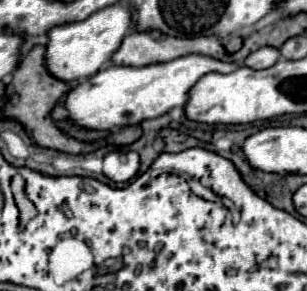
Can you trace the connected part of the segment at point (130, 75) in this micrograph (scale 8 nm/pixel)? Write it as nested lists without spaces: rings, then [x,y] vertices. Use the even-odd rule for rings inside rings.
[[[189,54],[189,56],[181,56],[181,58],[175,58],[175,60],[171,60],[171,62],[163,62],[163,64],[151,64],[151,66],[143,66],[143,68],[121,68],[121,66],[111,66],[111,68],[105,68],[105,70],[99,70],[97,74],[93,74],[91,78],[87,79],[81,79],[81,80],[74,80],[72,83],[70,83],[71,87],[73,90],[69,90],[69,94],[65,96],[65,100],[61,99],[60,102],[63,102],[64,106],[64,101],[65,101],[65,110],[67,110],[67,114],[69,114],[69,120],[73,120],[79,128],[85,128],[85,130],[111,130],[111,128],[115,128],[115,126],[119,126],[119,128],[123,128],[123,126],[131,126],[131,124],[139,124],[139,122],[143,122],[143,120],[147,120],[147,118],[157,118],[157,116],[163,116],[163,114],[167,114],[171,108],[175,108],[175,106],[183,106],[185,102],[187,102],[187,94],[189,94],[189,88],[201,78],[201,76],[205,76],[205,74],[209,74],[209,72],[223,72],[223,74],[227,74],[227,72],[231,72],[231,70],[235,70],[237,66],[235,64],[231,64],[231,62],[221,62],[221,60],[215,60],[215,58],[209,58],[209,56],[201,56],[201,54]]]

